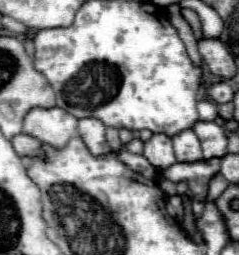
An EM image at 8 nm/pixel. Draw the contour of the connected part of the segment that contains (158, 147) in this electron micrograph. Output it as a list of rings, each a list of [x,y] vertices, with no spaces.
[[[154,134],[146,146],[144,146],[144,156],[156,166],[156,168],[168,168],[170,164],[176,162],[174,150],[172,150],[172,138],[166,134]]]

